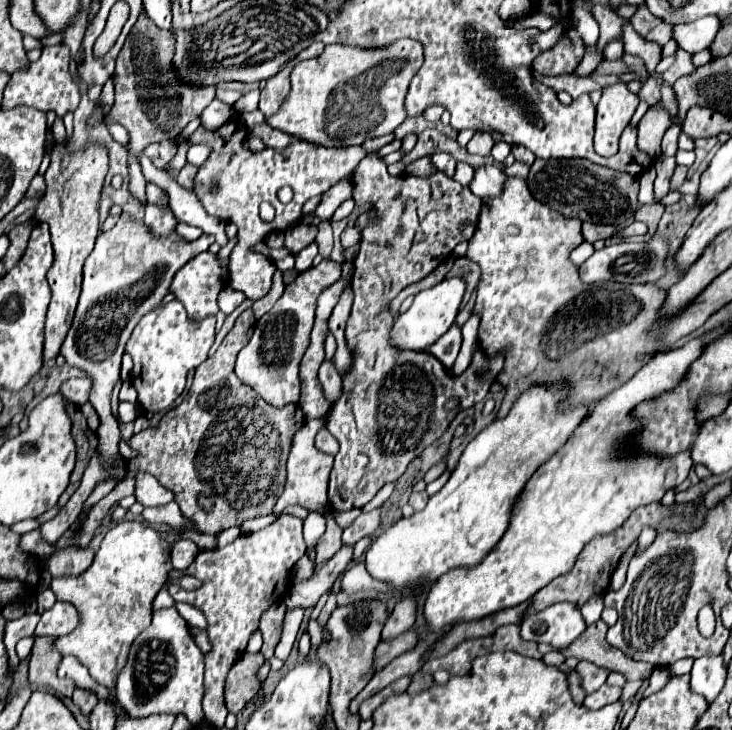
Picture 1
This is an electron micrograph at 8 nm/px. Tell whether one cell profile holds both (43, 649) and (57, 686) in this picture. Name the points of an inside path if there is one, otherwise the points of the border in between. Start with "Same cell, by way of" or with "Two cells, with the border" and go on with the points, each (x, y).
Same cell, by way of (45, 668)

